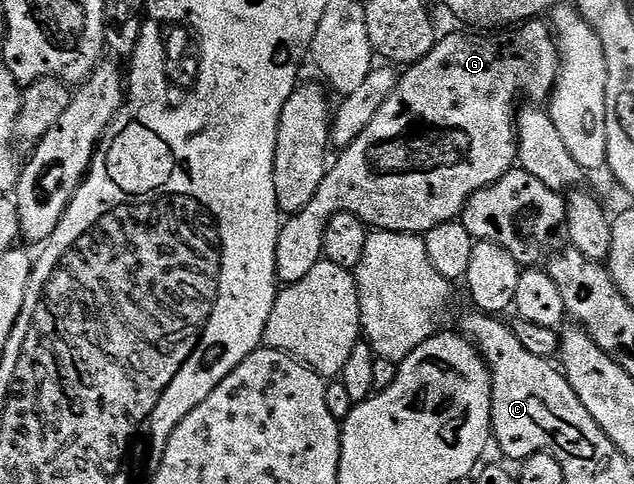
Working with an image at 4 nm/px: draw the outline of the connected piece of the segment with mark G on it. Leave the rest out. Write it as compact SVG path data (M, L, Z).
M529 20L515 28L504 28L499 32L464 33L468 34L448 34L445 38L443 35L437 41L436 47L425 58L411 63L405 69L408 71L405 74L403 71L399 75L390 100L386 100L386 104L382 104L382 108L378 108L378 116L374 116L374 120L370 120L370 128L366 128L366 132L362 132L362 136L353 140L345 150L339 151L338 157L340 159L337 162L335 159L329 165L314 200L310 200L310 204L306 204L306 208L302 208L302 212L291 215L281 225L278 248L276 249L276 276L281 283L287 284L302 280L302 276L307 276L310 268L314 268L314 264L322 261L324 233L334 216L338 216L342 212L350 212L354 216L358 216L370 228L376 230L393 230L399 234L423 235L430 228L438 228L438 224L457 221L463 215L464 205L471 194L494 184L507 170L513 169L517 165L516 111L518 101L516 102L516 93L519 90L525 90L532 97L529 99L540 100L536 98L544 98L544 100L548 100L552 97L552 89L556 86L556 81L560 79L560 51L554 37L553 27L544 20Z

